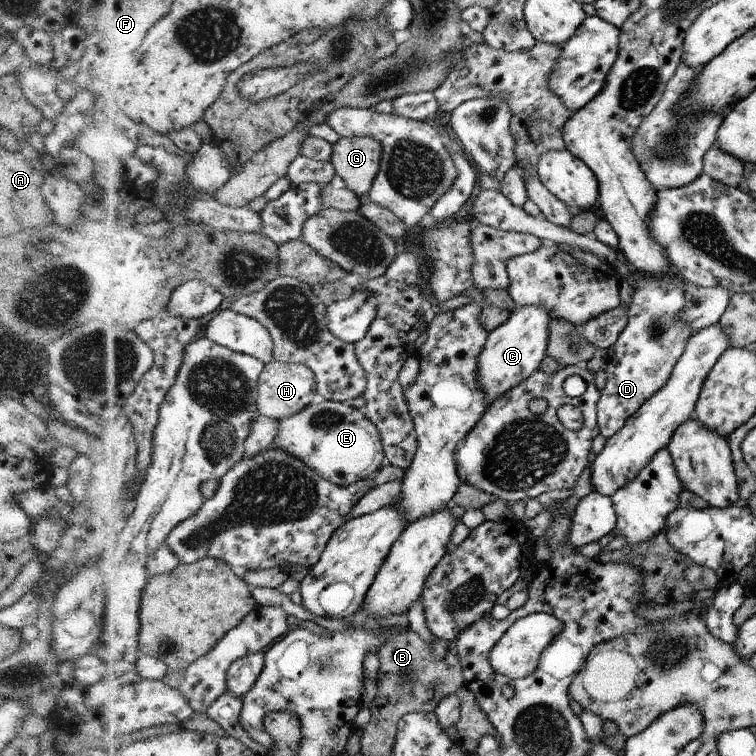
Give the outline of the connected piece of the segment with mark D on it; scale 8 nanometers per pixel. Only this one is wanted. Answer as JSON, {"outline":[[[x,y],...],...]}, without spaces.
{"outline":[[[672,273],[662,278],[647,274],[633,285],[632,302],[626,308],[626,328],[613,344],[614,354],[606,359],[602,368],[606,372],[606,386],[597,402],[597,423],[606,439],[613,437],[646,401],[666,386],[688,340],[692,339],[692,328],[688,322],[682,324],[684,320],[680,318],[688,302],[684,297],[687,284]]]}

